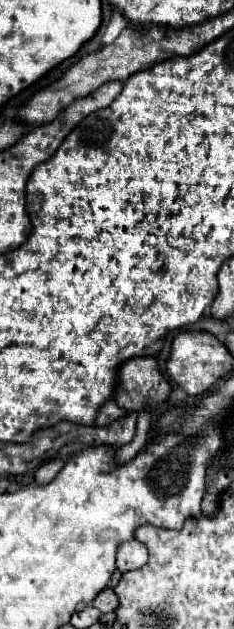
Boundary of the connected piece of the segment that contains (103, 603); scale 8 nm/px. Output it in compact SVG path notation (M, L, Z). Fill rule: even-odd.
M105 588L91 603L81 603L81 605L79 605L79 611L87 609L87 607L95 607L95 609L99 609L101 613L113 613L113 609L115 609L117 605L118 599L113 589Z

